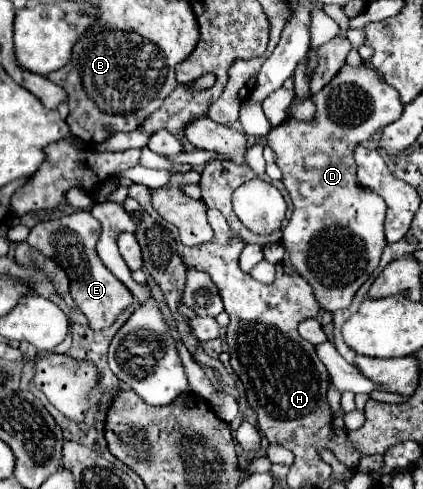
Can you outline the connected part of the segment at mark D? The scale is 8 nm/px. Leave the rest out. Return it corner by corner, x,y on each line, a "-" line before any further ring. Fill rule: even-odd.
344,63
340,73
336,73
336,77
322,91
312,95
312,101
316,103
316,115
312,121
286,119
282,125
270,129
266,141
276,153
276,165
282,171
282,183
294,203
294,213
288,225
282,229
282,243
290,253
290,261
296,271
312,287
318,305
334,313
352,303
352,297
360,285
378,267
382,249
386,247
384,199
358,183
354,149
364,139
370,139
378,129
396,121
404,107
396,91
392,91
392,87
388,87
388,83
384,83
384,79
380,79
378,73
364,63
360,67
350,67

